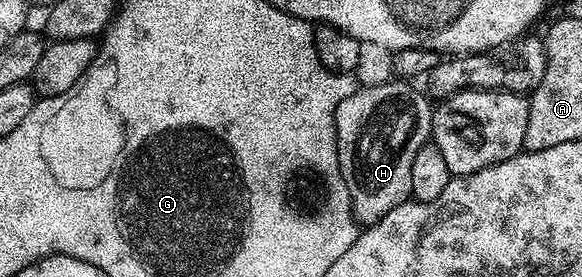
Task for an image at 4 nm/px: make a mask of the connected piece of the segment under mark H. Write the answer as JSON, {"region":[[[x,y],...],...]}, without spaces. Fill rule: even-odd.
{"region":[[[390,81],[379,82],[376,86],[360,85],[353,92],[353,96],[341,100],[335,113],[337,156],[341,164],[341,176],[345,176],[345,188],[349,188],[356,219],[363,224],[379,221],[390,210],[411,198],[413,156],[417,156],[417,148],[424,146],[431,136],[433,106],[428,95],[422,89],[414,90],[410,81]]]}

